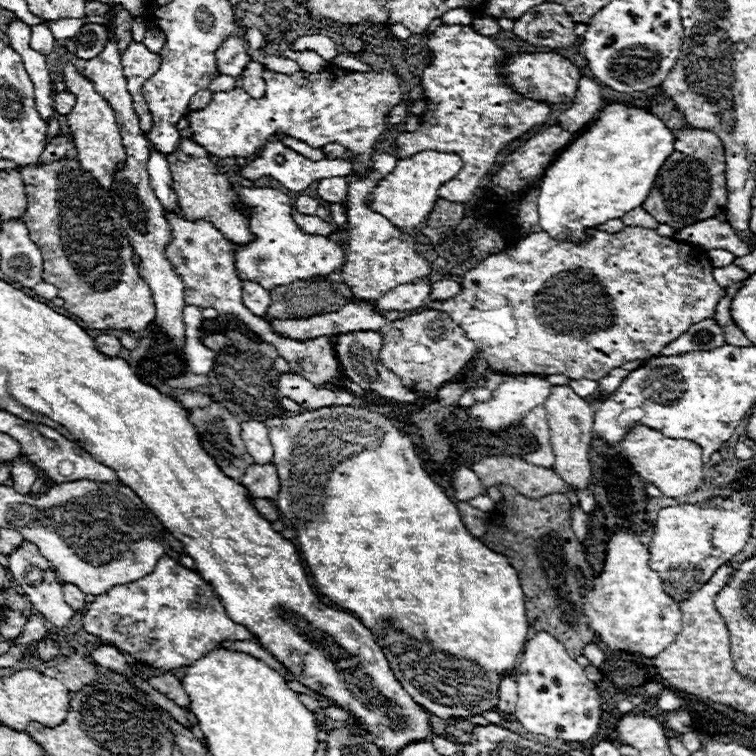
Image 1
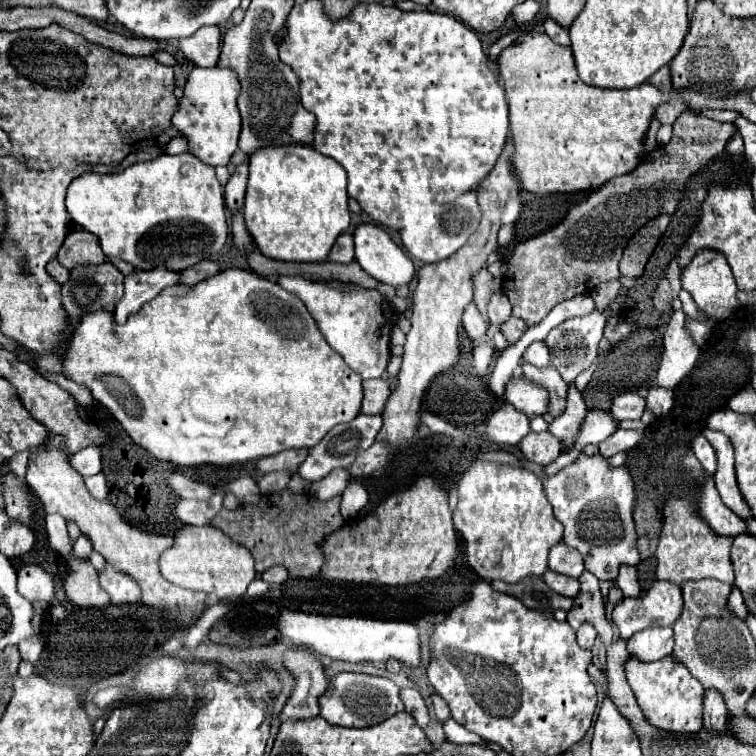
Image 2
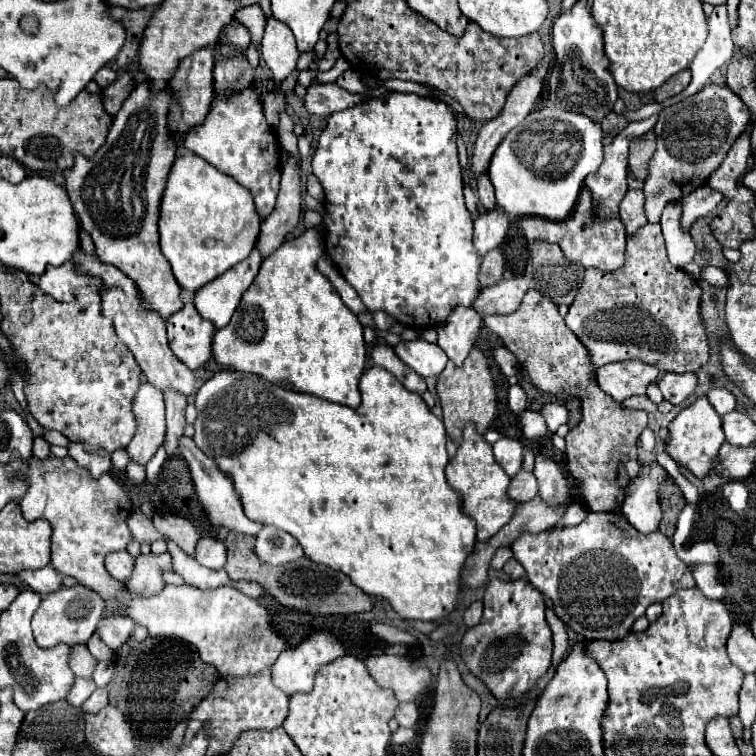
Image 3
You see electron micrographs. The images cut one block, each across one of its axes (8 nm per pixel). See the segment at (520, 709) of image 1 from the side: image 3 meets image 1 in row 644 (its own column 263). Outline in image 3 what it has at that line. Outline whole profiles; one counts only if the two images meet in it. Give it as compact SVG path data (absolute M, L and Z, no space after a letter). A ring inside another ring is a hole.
M268 524L260 530L260 534L256 534L254 554L260 558L260 562L268 562L272 566L296 562L296 558L304 556L302 546L294 536Z

